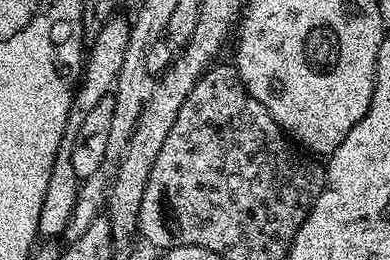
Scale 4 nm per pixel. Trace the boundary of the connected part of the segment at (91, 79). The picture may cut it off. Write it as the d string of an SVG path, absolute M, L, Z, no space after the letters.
M117 16L103 26L100 33L96 34L90 42L90 47L85 57L84 69L80 85L73 95L70 112L67 113L66 128L63 129L62 140L59 141L59 150L55 156L54 168L51 169L50 182L43 197L42 210L39 213L39 235L46 240L61 237L73 214L77 194L80 192L80 179L74 172L73 150L75 141L78 140L79 129L82 128L88 113L94 112L99 100L107 97L115 87L115 78L122 68L122 59L126 52L129 40L130 24L123 17Z

